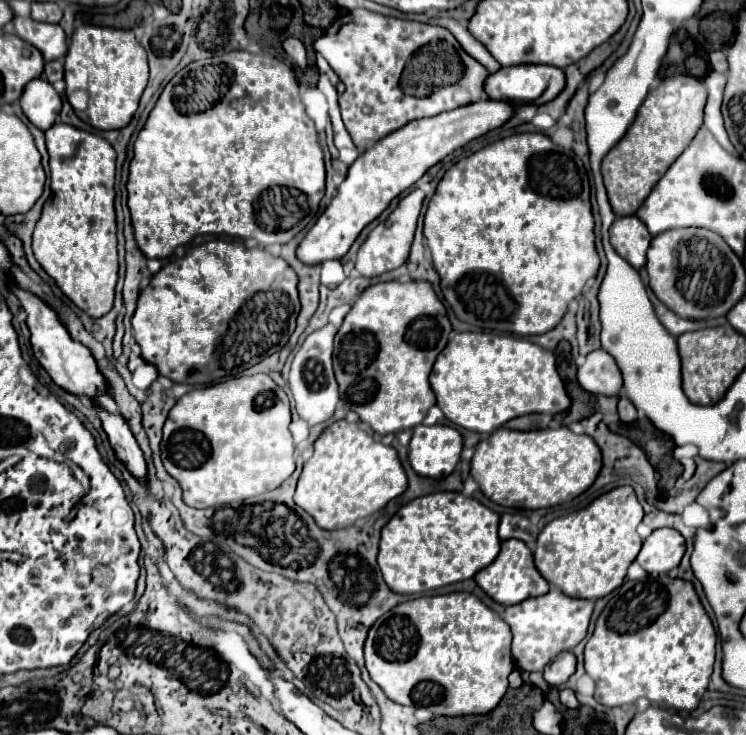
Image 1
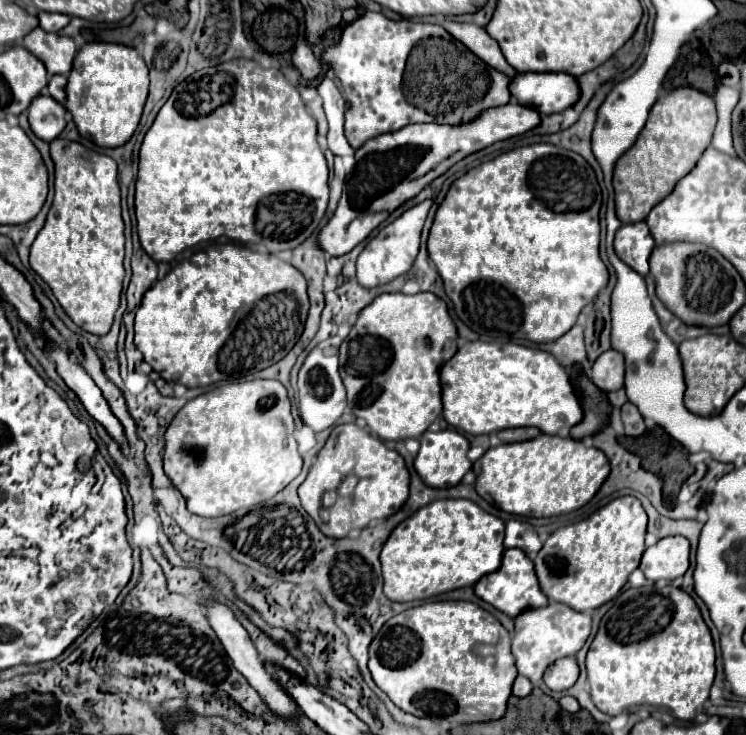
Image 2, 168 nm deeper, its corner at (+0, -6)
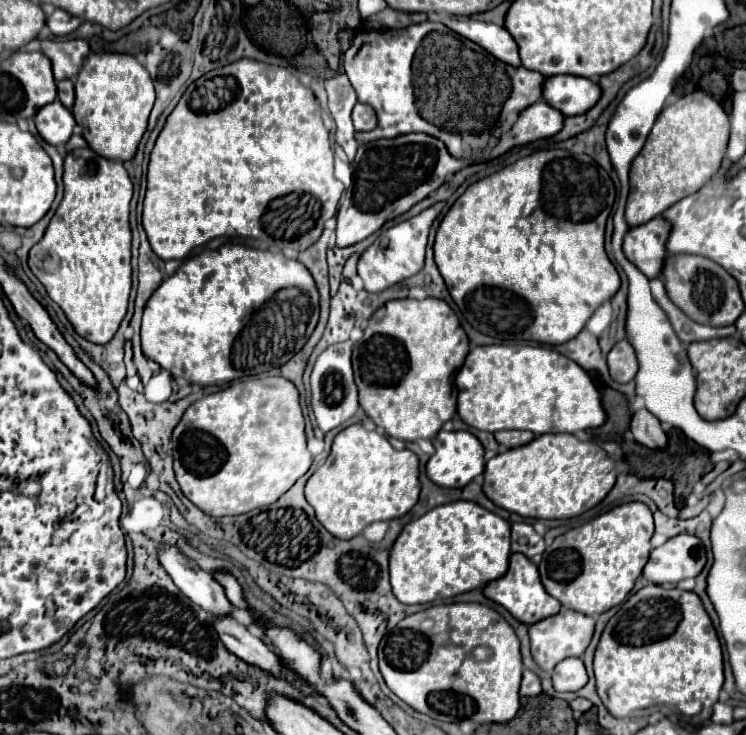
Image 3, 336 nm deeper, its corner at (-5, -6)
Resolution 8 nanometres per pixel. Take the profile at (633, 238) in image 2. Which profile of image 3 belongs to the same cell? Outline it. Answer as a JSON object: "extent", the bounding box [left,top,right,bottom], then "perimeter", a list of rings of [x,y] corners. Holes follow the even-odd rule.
{"extent":[624,215,672,279],"perimeter":[[[658,215],[656,219],[632,227],[624,237],[624,255],[632,261],[648,279],[662,273],[666,261],[666,241],[672,225]]]}

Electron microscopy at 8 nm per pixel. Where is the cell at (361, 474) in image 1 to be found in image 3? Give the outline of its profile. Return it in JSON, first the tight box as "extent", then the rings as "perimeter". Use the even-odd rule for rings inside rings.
{"extent":[306,425,418,539],"perimeter":[[[350,425],[336,435],[326,463],[318,467],[306,483],[306,501],[314,507],[318,521],[338,539],[352,539],[374,521],[392,521],[406,515],[416,505],[418,495],[418,457],[410,449],[396,451],[386,435],[380,431],[368,431],[362,425]]]}

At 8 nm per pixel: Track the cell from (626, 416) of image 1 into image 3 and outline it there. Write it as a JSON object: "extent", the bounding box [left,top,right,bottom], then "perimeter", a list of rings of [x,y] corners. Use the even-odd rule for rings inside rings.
{"extent":[630,409,668,449],"perimeter":[[[640,409],[634,413],[630,431],[632,431],[634,439],[644,447],[664,449],[668,445],[668,437],[666,437],[660,421],[654,415],[650,415],[650,411],[646,411],[646,409]]]}

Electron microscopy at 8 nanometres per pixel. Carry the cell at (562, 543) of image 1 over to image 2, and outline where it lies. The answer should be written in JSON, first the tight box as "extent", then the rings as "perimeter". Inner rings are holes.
{"extent":[535,495,647,611],"perimeter":[[[631,495],[609,501],[579,523],[559,527],[549,535],[535,557],[541,591],[549,597],[549,601],[565,603],[575,611],[591,611],[615,599],[627,583],[629,573],[639,567],[645,551],[645,529],[647,515],[641,501]]]}

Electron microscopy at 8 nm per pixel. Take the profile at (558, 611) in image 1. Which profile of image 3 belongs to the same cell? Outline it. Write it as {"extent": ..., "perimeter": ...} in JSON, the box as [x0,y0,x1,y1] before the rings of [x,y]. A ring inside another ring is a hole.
{"extent":[528,607,594,671],"perimeter":[[[562,607],[558,615],[552,615],[548,619],[542,619],[542,621],[530,625],[528,633],[530,633],[530,649],[532,649],[534,661],[544,671],[552,671],[566,657],[582,657],[582,653],[586,651],[586,647],[590,645],[592,635],[594,635],[594,617],[588,617],[588,615]]]}

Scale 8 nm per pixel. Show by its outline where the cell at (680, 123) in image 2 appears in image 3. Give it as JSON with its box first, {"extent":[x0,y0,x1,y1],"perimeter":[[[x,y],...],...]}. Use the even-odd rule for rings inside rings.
{"extent":[626,91,728,225],"perimeter":[[[694,91],[678,99],[674,105],[664,107],[648,135],[644,149],[638,153],[630,169],[630,195],[626,203],[628,225],[642,225],[662,215],[674,203],[682,201],[684,195],[692,195],[706,185],[712,175],[718,173],[724,161],[728,137],[728,113],[704,91]]]}

